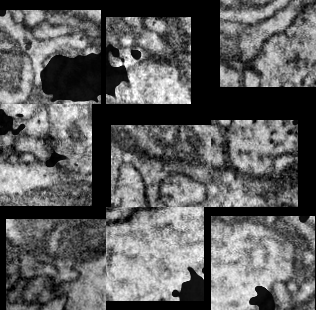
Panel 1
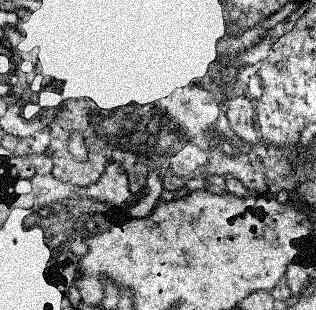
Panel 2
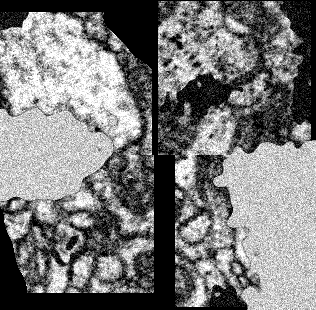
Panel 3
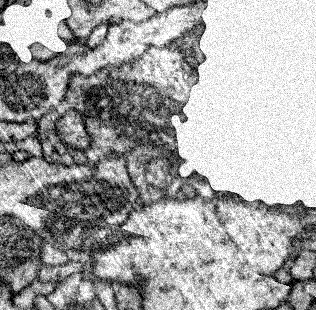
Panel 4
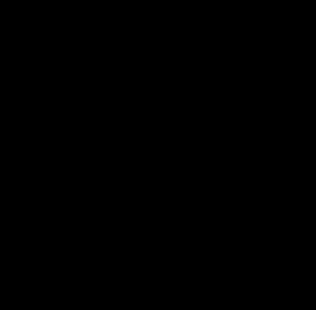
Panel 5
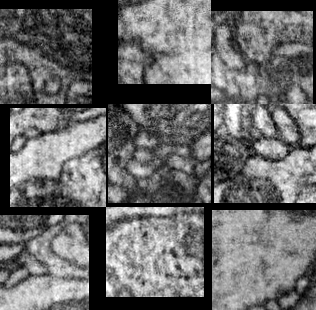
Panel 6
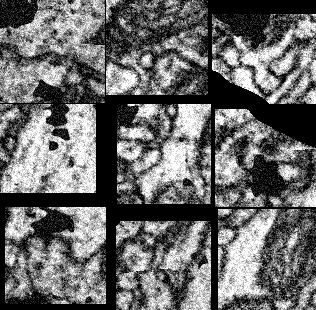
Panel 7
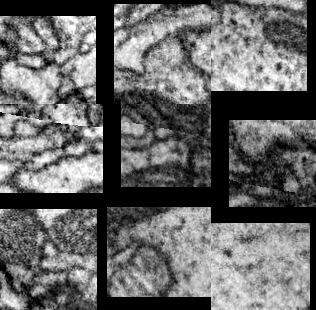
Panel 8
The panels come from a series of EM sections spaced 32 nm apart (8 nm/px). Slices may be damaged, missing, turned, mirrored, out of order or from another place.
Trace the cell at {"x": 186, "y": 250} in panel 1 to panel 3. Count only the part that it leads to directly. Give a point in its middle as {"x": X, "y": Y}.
{"x": 69, "y": 97}

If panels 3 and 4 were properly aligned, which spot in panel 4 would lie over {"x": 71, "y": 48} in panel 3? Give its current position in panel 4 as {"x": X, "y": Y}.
{"x": 251, "y": 288}

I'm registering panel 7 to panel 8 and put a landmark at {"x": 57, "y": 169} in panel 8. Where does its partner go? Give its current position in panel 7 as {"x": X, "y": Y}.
{"x": 232, "y": 262}

